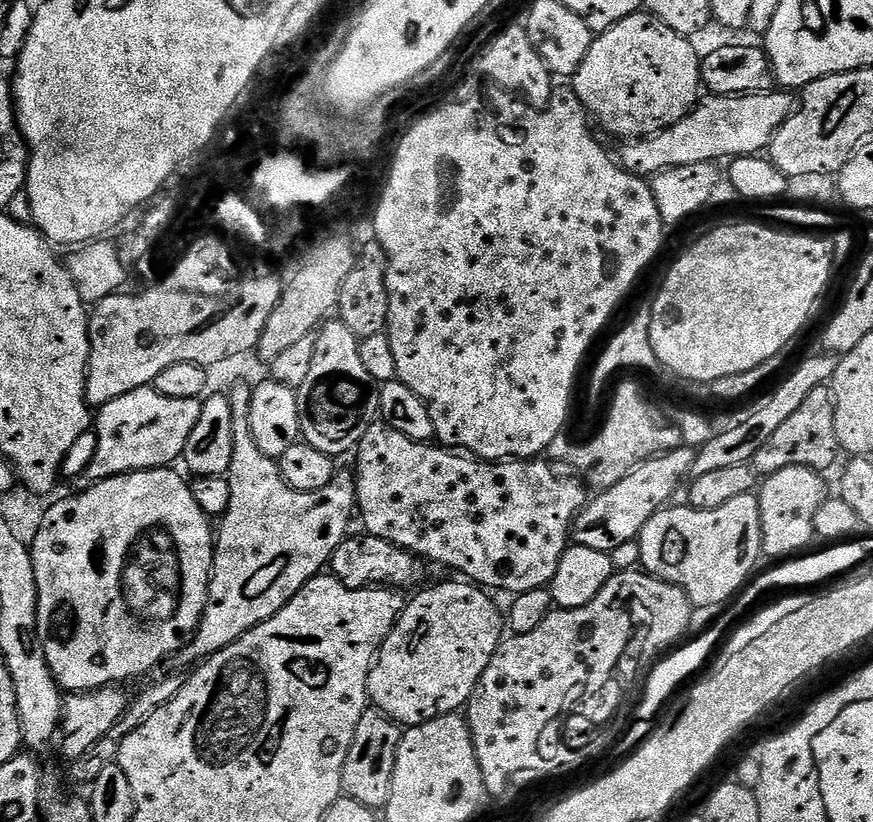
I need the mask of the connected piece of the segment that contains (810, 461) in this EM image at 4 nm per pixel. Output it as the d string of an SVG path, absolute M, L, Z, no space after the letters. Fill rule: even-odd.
M831 387L813 390L799 410L770 437L770 442L766 442L766 446L758 450L751 467L761 477L778 474L778 470L786 470L786 466L806 466L817 470L830 467L835 462L836 455L841 455L842 452L834 426L835 413L836 399Z

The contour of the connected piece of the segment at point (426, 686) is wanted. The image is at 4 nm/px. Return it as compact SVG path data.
M456 580L436 584L433 588L425 587L420 590L425 592L417 591L417 596L405 603L403 612L384 639L384 645L380 647L376 663L368 675L371 707L377 708L383 716L388 716L405 729L425 724L439 716L459 713L474 694L486 666L490 666L490 658L494 658L505 639L506 616L502 608L488 597L491 595L485 589L471 582Z

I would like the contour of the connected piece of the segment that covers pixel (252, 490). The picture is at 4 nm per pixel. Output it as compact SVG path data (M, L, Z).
M236 384L230 391L232 409L234 410L234 458L227 470L230 482L230 506L224 512L214 536L212 554L212 577L208 587L208 601L200 619L196 635L186 647L178 653L178 660L184 664L195 665L209 656L230 646L242 634L246 634L254 626L266 622L282 606L286 606L306 586L306 582L321 575L329 567L334 550L342 541L348 539L348 527L352 521L356 506L356 486L344 474L337 475L322 490L303 492L294 490L282 478L279 463L273 457L262 454L258 450L258 442L254 442L254 430L250 430L250 402L253 385Z

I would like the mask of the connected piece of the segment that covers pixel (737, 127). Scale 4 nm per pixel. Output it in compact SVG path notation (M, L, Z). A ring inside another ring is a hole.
M788 90L759 92L749 96L705 95L692 111L674 126L652 136L632 138L621 152L619 163L628 172L651 178L666 168L698 166L731 161L738 156L758 156L769 147L775 132L794 113L793 93Z

